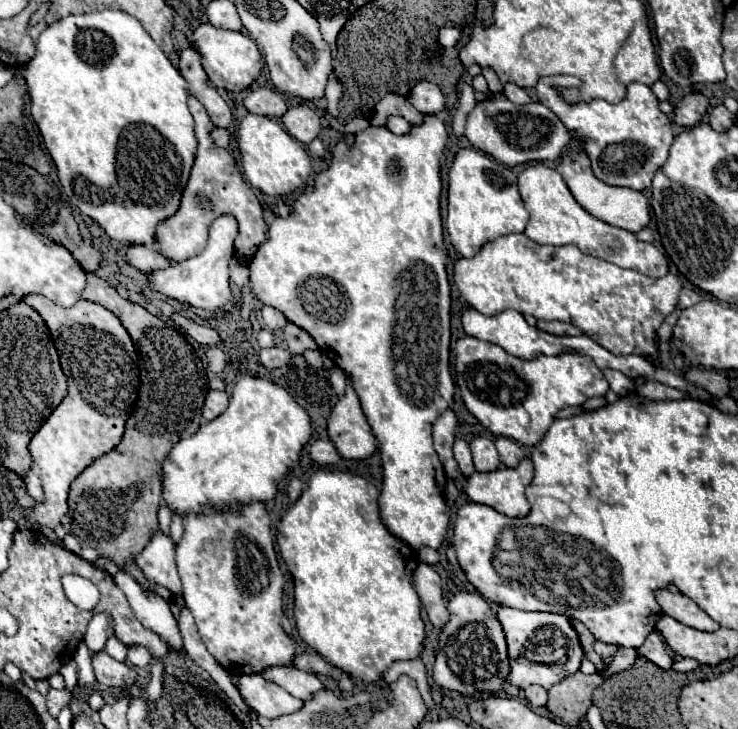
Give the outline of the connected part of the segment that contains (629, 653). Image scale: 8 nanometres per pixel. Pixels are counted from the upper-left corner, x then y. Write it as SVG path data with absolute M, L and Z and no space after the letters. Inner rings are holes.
M619 646L619 652L615 654L615 658L613 658L613 660L611 660L611 664L609 664L609 668L607 668L601 676L603 676L603 678L611 678L611 676L615 676L615 674L623 672L625 668L631 668L631 666L635 664L637 656L639 656L639 652L637 652L635 648Z

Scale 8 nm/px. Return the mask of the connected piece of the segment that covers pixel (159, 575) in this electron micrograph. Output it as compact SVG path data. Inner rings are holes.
M161 530L151 536L151 542L133 558L145 580L167 588L171 594L181 594L181 578L175 566L175 546Z

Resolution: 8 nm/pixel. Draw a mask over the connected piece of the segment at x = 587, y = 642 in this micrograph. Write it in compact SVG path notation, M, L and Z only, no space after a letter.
M569 618L569 620L571 620L571 624L573 624L573 628L577 628L577 636L579 636L579 640L581 640L581 648L583 648L583 652L585 652L585 658L589 658L589 660L595 664L595 668L601 670L605 662L603 662L603 658L593 650L593 642L595 642L593 634L591 634L579 620L573 620L573 618Z

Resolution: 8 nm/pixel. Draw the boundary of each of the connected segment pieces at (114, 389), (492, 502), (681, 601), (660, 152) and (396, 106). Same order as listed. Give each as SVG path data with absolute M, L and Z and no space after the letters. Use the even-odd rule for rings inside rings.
M29 294L23 298L23 302L35 308L47 322L53 342L59 350L61 368L69 382L67 396L29 444L33 462L41 472L45 502L29 510L27 518L39 526L55 528L67 514L71 482L95 458L107 454L121 442L129 408L133 408L137 400L137 352L119 318L95 302L79 300L75 306L63 308L39 294Z
M523 458L517 468L499 468L495 472L475 472L467 480L471 502L491 506L505 516L527 516L531 510L525 488L533 480L533 462Z
M661 588L655 592L655 598L657 604L661 606L661 612L675 620L681 620L681 624L691 624L697 630L709 630L709 632L715 632L719 628L719 624L711 616L707 616L691 598L687 598L681 592L673 594L667 588Z
M547 76L535 86L539 102L551 108L567 128L585 138L583 152L591 158L595 176L611 186L627 186L633 190L651 188L653 174L665 164L667 152L673 144L673 124L661 112L659 100L651 88L633 82L627 86L627 96L619 104L601 98L569 104L559 94L561 88L581 88L581 80L575 76Z
M389 94L389 96L381 98L381 102L375 106L375 116L371 118L371 124L385 126L387 118L393 114L403 116L411 126L423 124L423 114L419 110L415 110L407 98L397 96L397 94Z

